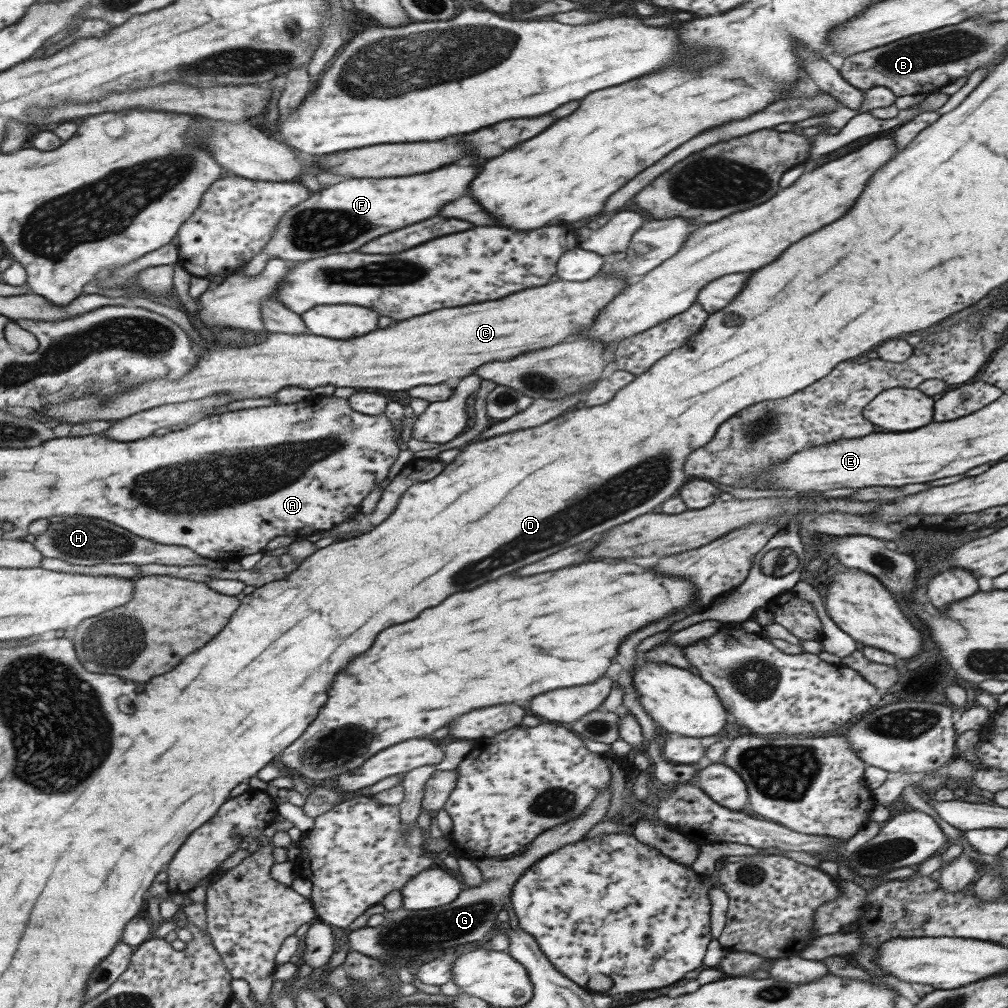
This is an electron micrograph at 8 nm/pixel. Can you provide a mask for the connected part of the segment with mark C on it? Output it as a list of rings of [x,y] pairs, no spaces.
[[[593,275],[593,278],[585,282],[551,282],[545,286],[521,290],[517,294],[509,294],[501,300],[493,302],[481,302],[471,306],[459,306],[459,308],[445,308],[435,310],[433,314],[423,314],[417,318],[409,318],[405,322],[397,322],[395,326],[373,330],[373,334],[367,334],[365,338],[353,338],[349,342],[345,340],[333,340],[313,334],[279,334],[279,332],[267,335],[266,342],[249,346],[249,348],[227,348],[219,346],[213,348],[211,354],[201,358],[201,366],[192,370],[188,376],[179,380],[168,378],[154,378],[146,380],[144,384],[138,384],[132,388],[126,388],[118,396],[110,398],[97,398],[98,394],[82,396],[79,400],[62,402],[50,406],[39,414],[51,418],[60,418],[61,423],[79,424],[89,421],[110,421],[129,418],[145,410],[151,410],[158,406],[175,403],[198,401],[220,394],[232,394],[236,400],[241,398],[261,398],[261,396],[275,396],[285,386],[299,386],[299,388],[319,388],[319,386],[353,386],[359,390],[409,390],[414,386],[434,385],[445,382],[455,382],[463,376],[473,374],[477,366],[493,360],[509,360],[519,354],[525,354],[529,350],[547,348],[559,342],[565,343],[576,339],[582,330],[589,328],[594,318],[604,309],[608,302],[612,301],[633,278],[624,279],[617,275]]]

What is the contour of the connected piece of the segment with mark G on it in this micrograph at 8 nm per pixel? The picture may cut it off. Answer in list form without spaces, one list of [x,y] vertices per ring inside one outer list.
[[[604,788],[597,793],[597,796],[594,798],[592,804],[589,805],[587,812],[574,818],[573,820],[568,820],[565,824],[561,826],[555,826],[547,832],[541,832],[535,840],[532,840],[529,843],[529,848],[524,848],[519,853],[519,856],[515,858],[509,858],[509,860],[495,860],[492,857],[476,859],[472,857],[470,860],[481,873],[481,882],[472,886],[471,888],[465,887],[457,895],[457,898],[454,898],[449,904],[437,906],[437,908],[432,909],[423,909],[423,910],[405,910],[404,908],[399,907],[392,911],[384,911],[382,913],[383,923],[375,927],[361,927],[360,929],[355,929],[349,934],[349,950],[359,952],[360,954],[365,954],[369,958],[380,960],[391,960],[391,958],[407,958],[407,934],[409,934],[409,950],[429,950],[429,952],[435,952],[435,950],[443,950],[443,948],[453,948],[455,944],[465,944],[465,946],[471,944],[477,944],[478,941],[484,939],[484,935],[488,934],[489,931],[493,929],[493,925],[497,922],[495,919],[498,912],[506,909],[509,906],[510,902],[510,892],[512,886],[515,884],[515,881],[531,866],[535,864],[535,860],[543,858],[545,854],[565,846],[565,844],[572,844],[578,840],[583,839],[585,833],[588,830],[591,830],[597,822],[603,820],[605,812],[609,806],[609,798],[611,798],[611,789]]]

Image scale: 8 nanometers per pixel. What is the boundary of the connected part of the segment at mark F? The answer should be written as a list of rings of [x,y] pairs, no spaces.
[[[443,166],[429,174],[413,174],[403,178],[355,178],[335,184],[327,190],[312,193],[309,200],[289,210],[280,220],[276,236],[266,249],[246,266],[249,276],[266,270],[269,259],[282,258],[303,263],[341,252],[353,252],[381,234],[435,216],[443,204],[467,196],[469,182],[475,178],[473,166]]]

